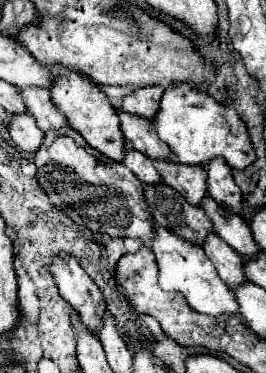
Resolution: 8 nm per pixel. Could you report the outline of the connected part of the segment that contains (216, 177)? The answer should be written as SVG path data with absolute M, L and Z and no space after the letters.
M222 157L212 159L206 165L208 171L208 195L222 207L230 209L232 213L242 213L242 193L232 179L232 169L226 165Z

